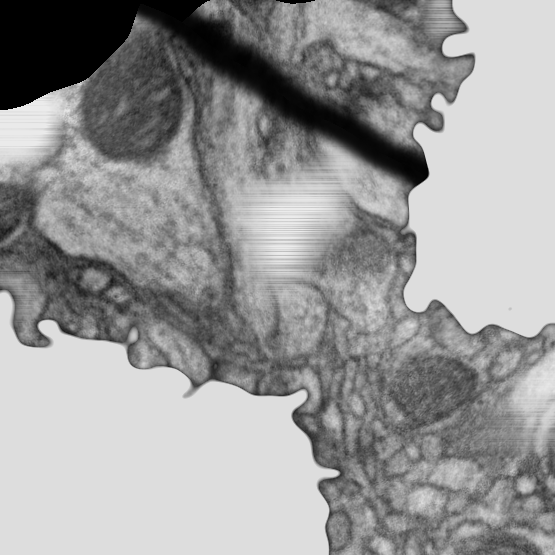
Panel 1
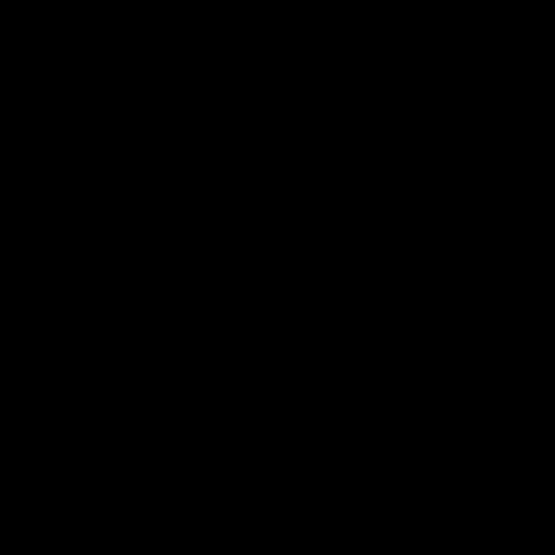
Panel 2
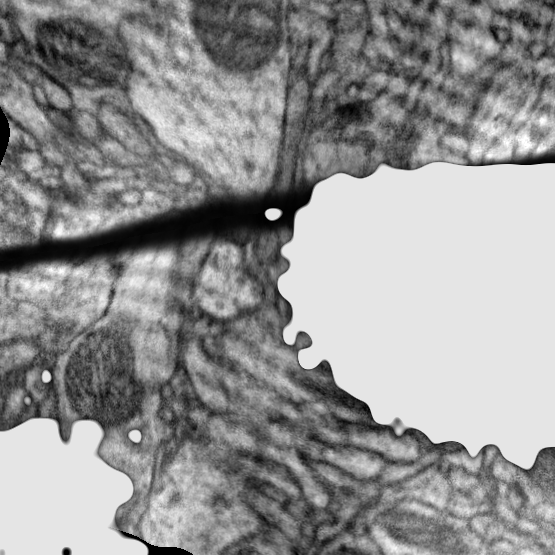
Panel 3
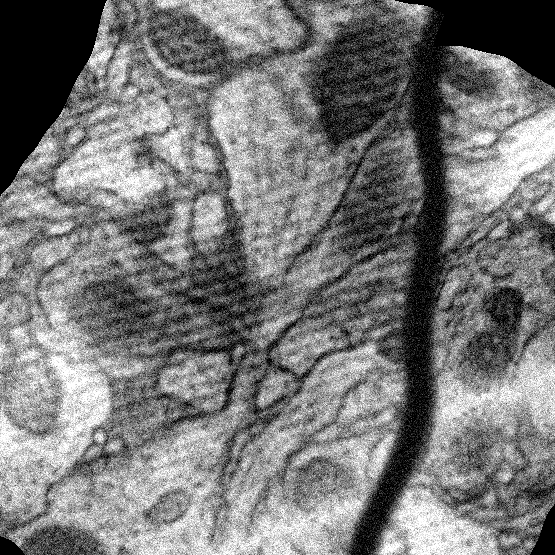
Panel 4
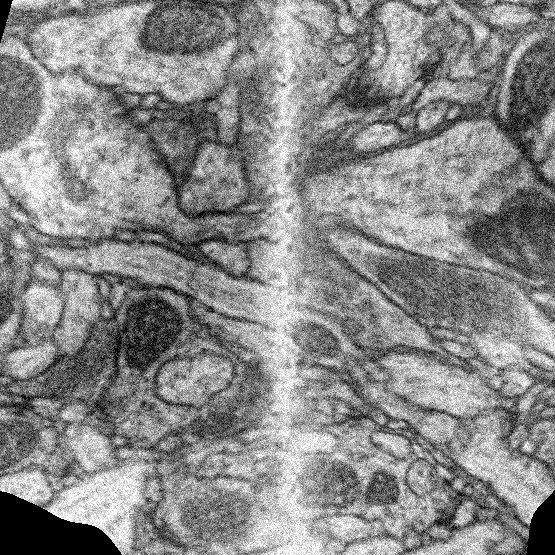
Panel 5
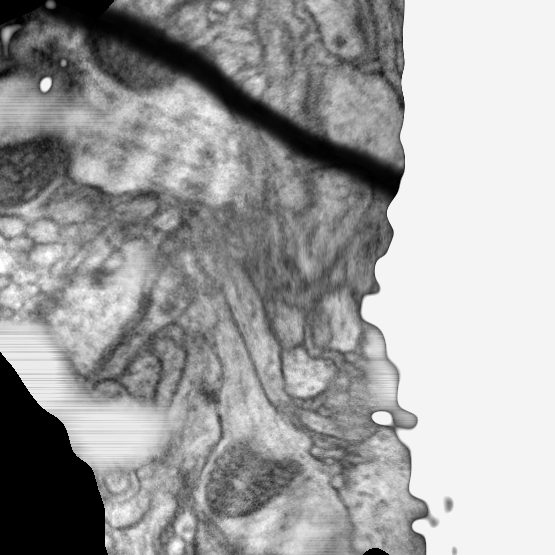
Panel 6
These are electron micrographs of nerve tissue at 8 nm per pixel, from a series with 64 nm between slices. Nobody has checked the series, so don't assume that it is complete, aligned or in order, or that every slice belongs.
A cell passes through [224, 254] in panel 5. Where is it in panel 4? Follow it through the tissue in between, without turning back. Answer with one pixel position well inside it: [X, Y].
[276, 383]

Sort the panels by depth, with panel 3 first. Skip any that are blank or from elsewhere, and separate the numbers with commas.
3, 6, 1, 4, 5

